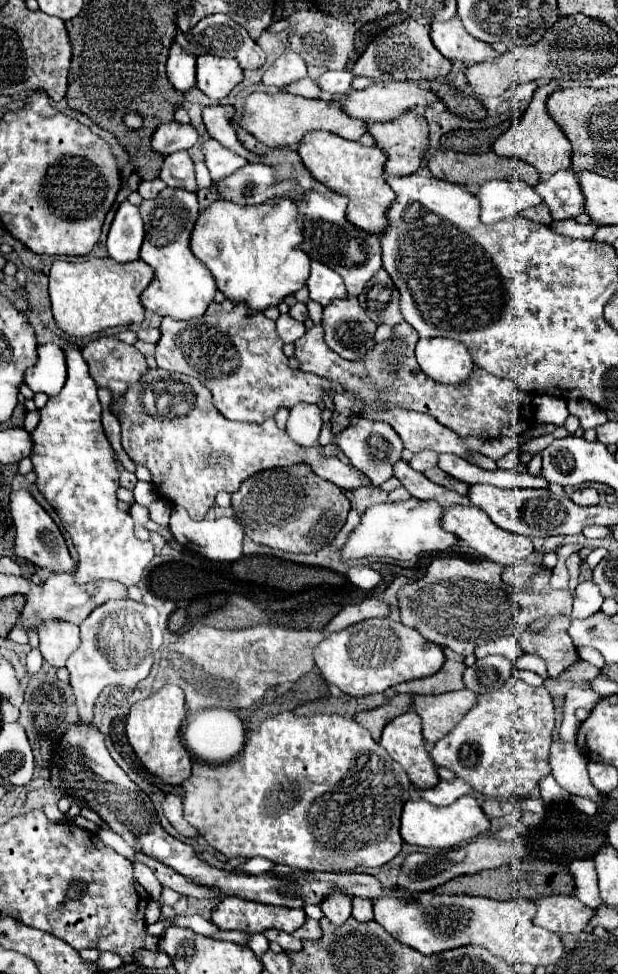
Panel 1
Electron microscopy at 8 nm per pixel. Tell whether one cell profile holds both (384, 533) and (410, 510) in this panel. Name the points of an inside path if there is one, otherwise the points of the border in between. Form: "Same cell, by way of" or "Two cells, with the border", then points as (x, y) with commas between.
Same cell, by way of (401, 528)

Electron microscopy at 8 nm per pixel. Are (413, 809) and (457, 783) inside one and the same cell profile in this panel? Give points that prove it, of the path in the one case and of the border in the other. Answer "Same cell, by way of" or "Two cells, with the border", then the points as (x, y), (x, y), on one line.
Two cells, with the border (417, 797), (419, 799), (424, 799), (426, 802), (435, 804), (436, 806), (446, 807), (456, 802), (458, 798), (462, 798), (462, 796), (474, 794)

